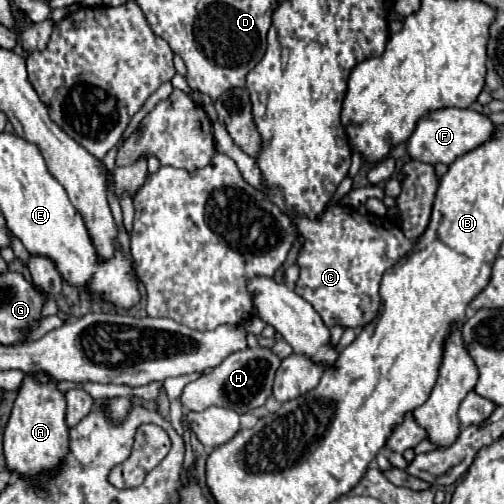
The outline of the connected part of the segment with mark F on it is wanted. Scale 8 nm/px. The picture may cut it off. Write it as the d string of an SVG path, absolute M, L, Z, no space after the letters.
M454 107L438 109L418 121L412 137L408 139L408 153L412 159L422 161L422 163L452 165L456 157L490 141L496 135L496 129L498 125L494 125L488 119L488 115L478 113L474 109L454 109Z

